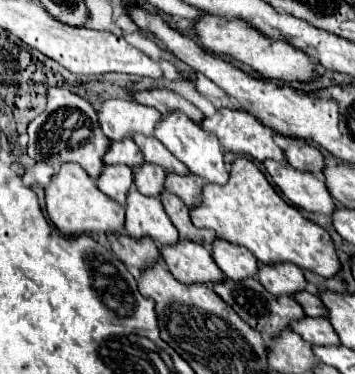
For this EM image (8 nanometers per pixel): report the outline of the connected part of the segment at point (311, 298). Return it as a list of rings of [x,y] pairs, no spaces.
[[[302,290],[298,294],[292,294],[294,300],[298,300],[298,304],[302,304],[302,310],[306,316],[324,316],[324,304],[320,302],[318,296]]]

